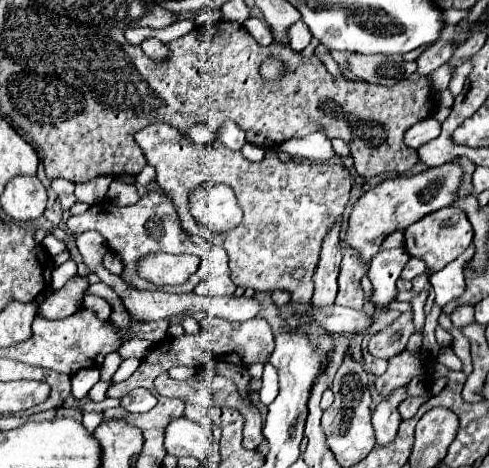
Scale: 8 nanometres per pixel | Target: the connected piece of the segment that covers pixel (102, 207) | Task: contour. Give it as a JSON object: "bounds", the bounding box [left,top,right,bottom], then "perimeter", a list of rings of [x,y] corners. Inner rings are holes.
{"bounds":[67,191,207,289],"perimeter":[[[149,191],[135,205],[129,205],[129,207],[117,207],[117,205],[111,205],[109,201],[99,201],[95,205],[91,205],[89,211],[69,217],[67,227],[73,235],[89,231],[89,229],[99,231],[107,239],[109,249],[123,257],[125,271],[121,277],[127,283],[131,283],[131,287],[155,289],[155,285],[151,285],[149,281],[139,277],[137,265],[135,265],[141,257],[145,257],[149,253],[193,253],[193,255],[201,257],[201,261],[205,261],[205,257],[207,257],[207,251],[201,249],[197,243],[193,243],[191,237],[181,229],[175,205],[171,203],[171,199],[165,197],[163,191]]]}

